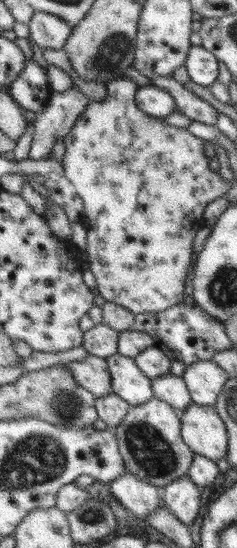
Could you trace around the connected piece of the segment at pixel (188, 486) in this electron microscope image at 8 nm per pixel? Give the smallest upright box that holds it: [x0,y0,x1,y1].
[162,475,201,525]

